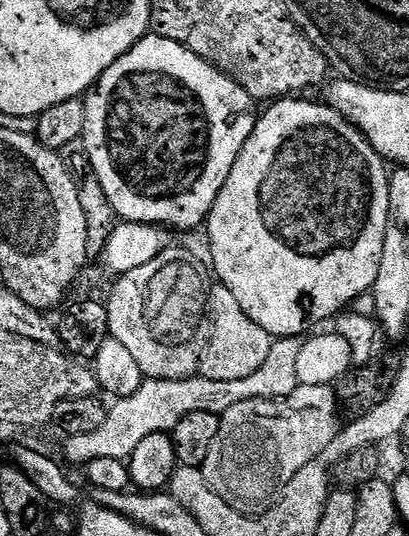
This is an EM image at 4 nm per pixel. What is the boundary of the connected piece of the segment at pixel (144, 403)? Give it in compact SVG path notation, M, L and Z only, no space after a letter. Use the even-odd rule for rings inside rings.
M282 337L273 340L270 355L266 355L266 363L254 371L254 375L246 375L246 379L233 381L215 381L202 376L187 377L184 381L149 381L145 380L134 395L119 398L116 406L108 409L106 419L98 431L90 431L86 435L74 435L65 440L63 460L72 465L86 467L94 459L118 459L124 461L131 458L133 451L146 439L146 435L168 433L186 415L194 411L210 411L223 415L234 403L239 401L257 401L263 397L279 399L289 397L298 386L298 351L302 344L300 337Z

